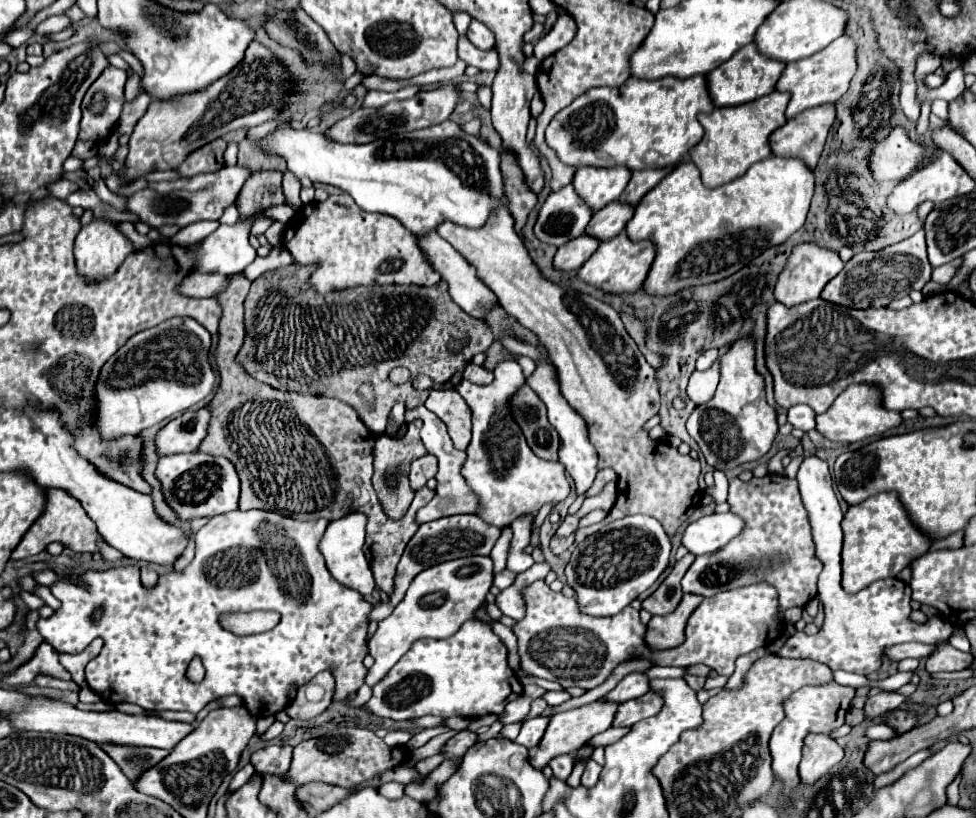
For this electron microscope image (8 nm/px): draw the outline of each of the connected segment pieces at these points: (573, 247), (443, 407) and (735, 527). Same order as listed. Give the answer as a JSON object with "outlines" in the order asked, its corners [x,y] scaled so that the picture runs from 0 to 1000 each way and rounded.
{"outlines":[[[[595,287],[589,295],[583,295],[581,300],[573,302],[567,317],[567,326],[573,331],[587,331],[593,329],[612,304],[614,295],[603,287]]],[[[443,476],[434,495],[454,512],[466,549],[476,551],[483,539],[483,507],[474,485],[466,476]]],[[[731,627],[704,642],[698,666],[710,678],[733,676],[761,647],[761,634],[751,627]]]]}

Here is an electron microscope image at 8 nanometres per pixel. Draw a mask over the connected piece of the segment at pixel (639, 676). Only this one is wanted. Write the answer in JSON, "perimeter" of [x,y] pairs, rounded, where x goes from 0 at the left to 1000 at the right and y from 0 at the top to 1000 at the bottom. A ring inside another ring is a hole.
{"perimeter":[[[647,823],[642,825],[628,845],[624,845],[614,857],[626,857],[626,859],[640,859],[647,855],[653,855],[665,845],[665,830],[661,823]]]}

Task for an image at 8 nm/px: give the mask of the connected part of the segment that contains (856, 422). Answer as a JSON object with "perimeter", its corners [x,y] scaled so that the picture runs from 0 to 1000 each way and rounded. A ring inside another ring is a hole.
{"perimeter":[[[872,471],[872,476],[866,476],[853,490],[851,500],[843,507],[837,507],[835,515],[837,527],[843,534],[860,542],[876,542],[921,522],[925,517],[925,510],[923,505],[913,505],[911,500],[905,500],[905,490],[901,490],[901,476],[897,476],[897,471]]]}

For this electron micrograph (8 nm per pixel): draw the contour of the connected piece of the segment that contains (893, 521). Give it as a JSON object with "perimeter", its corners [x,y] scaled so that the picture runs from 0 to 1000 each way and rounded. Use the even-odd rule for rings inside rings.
{"perimeter":[[[901,603],[884,615],[870,620],[864,637],[864,708],[862,715],[868,725],[878,725],[901,708],[919,705],[933,683],[944,681],[954,661],[931,637],[919,603]]]}

